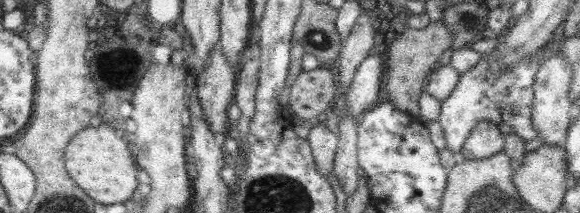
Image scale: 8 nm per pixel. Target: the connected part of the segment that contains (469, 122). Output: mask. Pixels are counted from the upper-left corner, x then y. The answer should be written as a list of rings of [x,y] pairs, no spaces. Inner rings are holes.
[[[496,49],[491,53],[485,53],[476,67],[461,74],[454,91],[441,102],[439,123],[445,133],[445,145],[457,159],[461,159],[461,151],[465,141],[477,122],[493,120],[501,134],[515,132],[524,142],[535,140],[537,131],[531,123],[531,110],[533,110],[533,83],[538,73],[539,60],[530,57],[513,64],[511,68],[505,68],[500,61]]]

